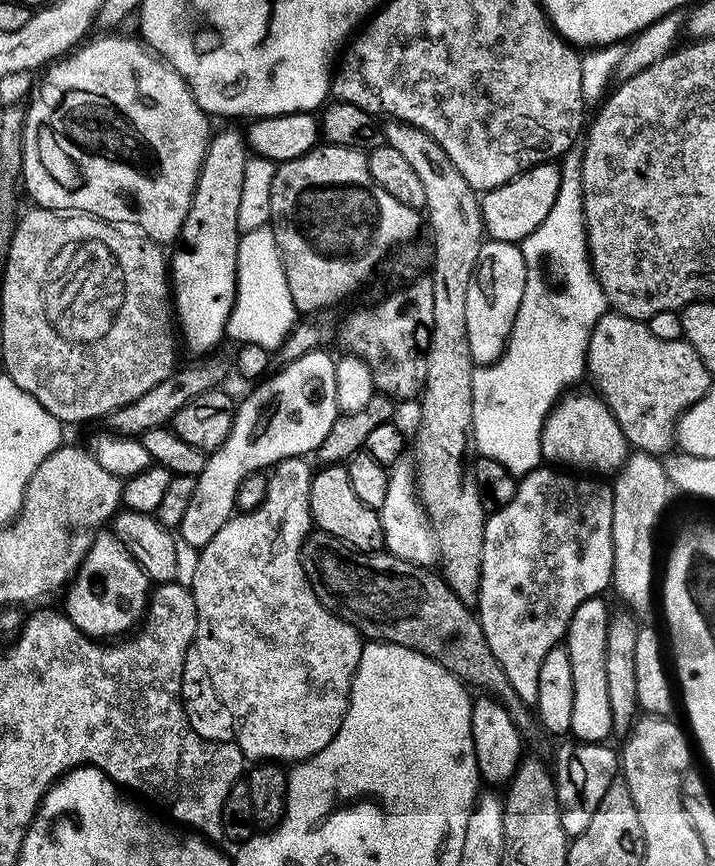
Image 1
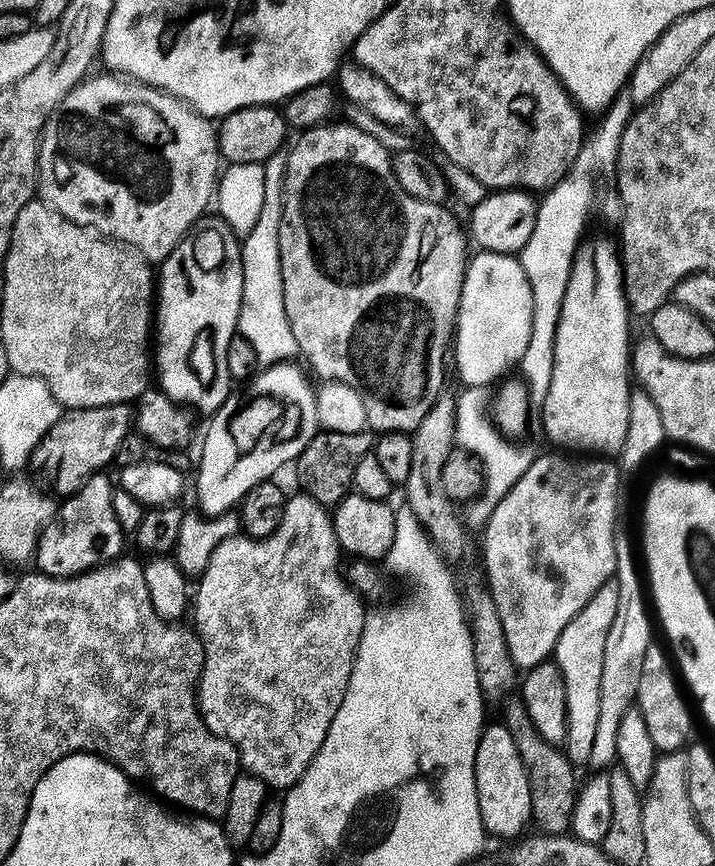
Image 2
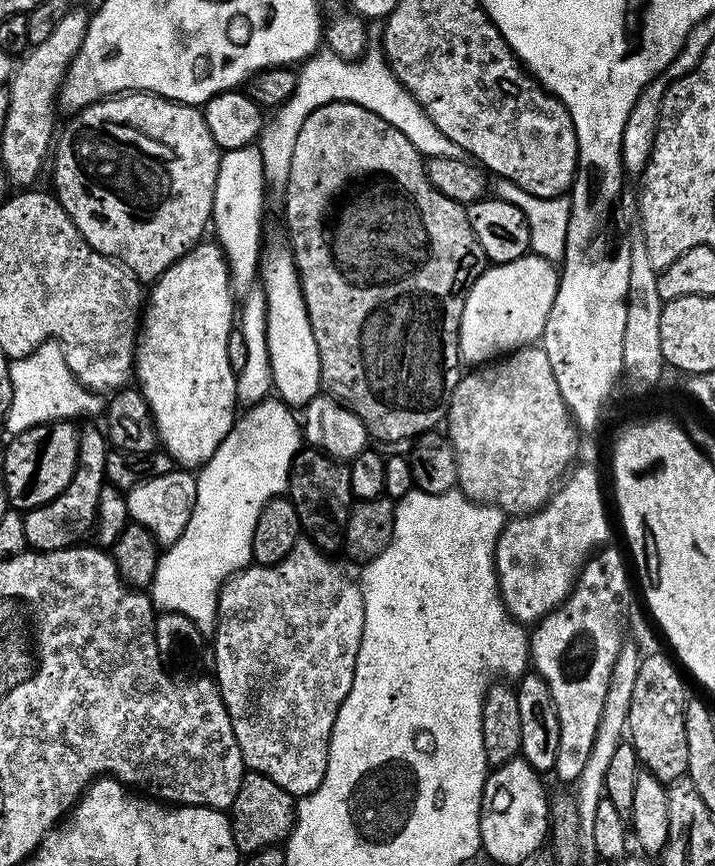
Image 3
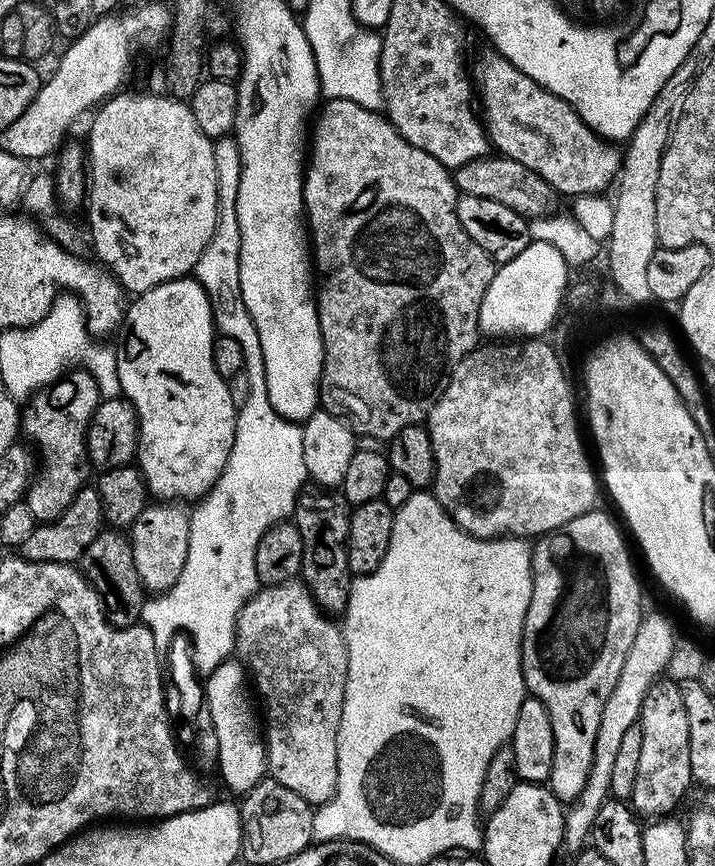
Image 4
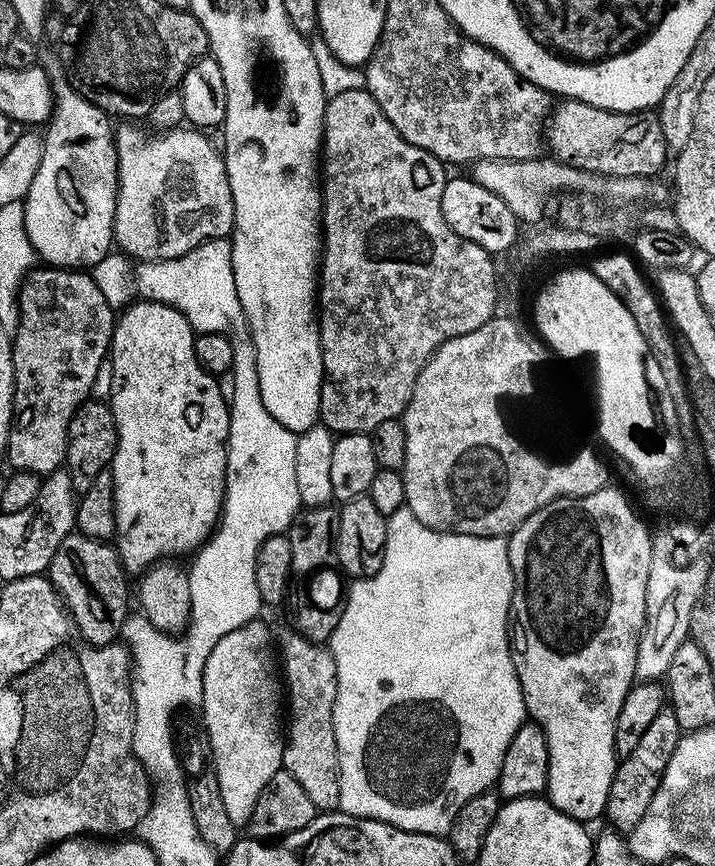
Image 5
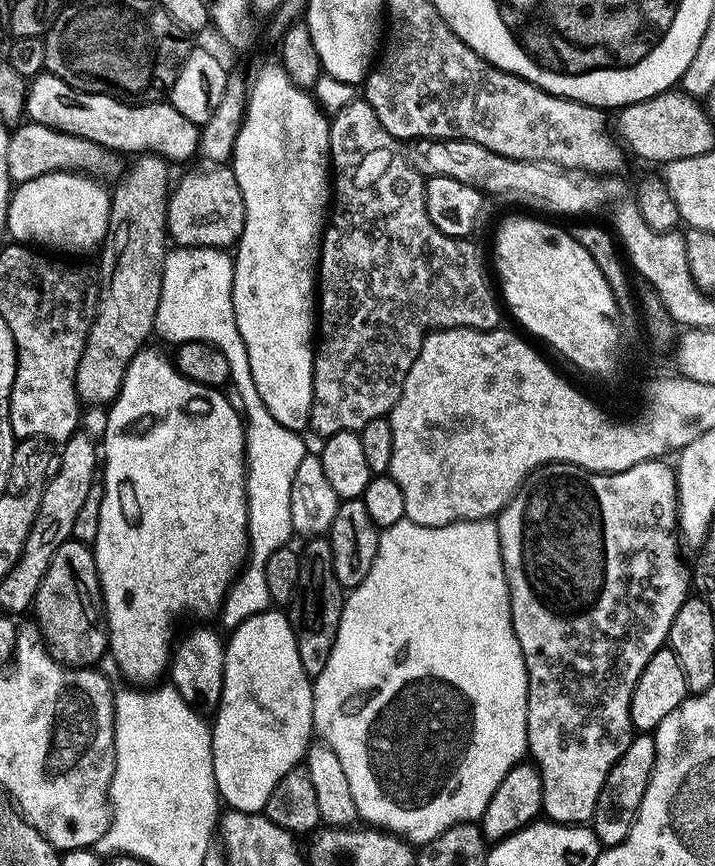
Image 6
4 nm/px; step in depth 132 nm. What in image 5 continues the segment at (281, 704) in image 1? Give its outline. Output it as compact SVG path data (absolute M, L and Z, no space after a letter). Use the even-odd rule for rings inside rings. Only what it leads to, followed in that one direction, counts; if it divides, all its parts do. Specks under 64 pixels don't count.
M295 630L279 633L278 660L282 665L282 684L286 689L286 712L292 715L292 725L286 728L283 771L288 772L306 790L310 802L318 810L336 810L340 806L340 759L334 738L334 698L336 697L336 667L331 651L325 645L310 642Z

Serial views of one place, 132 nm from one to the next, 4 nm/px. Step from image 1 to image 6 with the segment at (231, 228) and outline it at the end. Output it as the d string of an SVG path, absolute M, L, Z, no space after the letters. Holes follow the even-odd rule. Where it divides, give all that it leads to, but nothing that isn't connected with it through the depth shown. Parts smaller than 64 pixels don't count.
M151 346L143 347L134 354L133 360L126 370L120 392L107 409L108 421L102 440L102 456L108 461L102 464L102 514L98 522L98 538L94 545L96 569L100 575L100 594L104 598L104 614L108 622L108 646L110 656L116 659L125 681L136 686L152 686L157 683L160 675L165 675L170 664L174 647L172 627L179 616L212 616L219 613L224 597L227 596L233 580L236 579L248 558L248 491L246 490L246 457L244 454L245 421L232 404L223 396L220 388L207 388L205 384L194 382L177 372L175 363L168 360Z

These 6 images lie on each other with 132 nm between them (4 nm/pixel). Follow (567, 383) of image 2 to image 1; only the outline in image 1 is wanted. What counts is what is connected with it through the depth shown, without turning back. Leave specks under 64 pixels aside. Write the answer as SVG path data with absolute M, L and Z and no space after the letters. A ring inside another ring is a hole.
M591 391L575 392L561 396L546 418L540 435L541 457L549 465L579 470L584 474L618 473L628 460L628 440L622 434L614 414L604 405L599 395Z

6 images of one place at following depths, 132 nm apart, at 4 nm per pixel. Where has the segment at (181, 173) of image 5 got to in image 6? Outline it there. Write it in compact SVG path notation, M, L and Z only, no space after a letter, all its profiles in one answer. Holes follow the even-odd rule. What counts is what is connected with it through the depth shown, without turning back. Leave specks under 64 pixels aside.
M212 166L209 172L188 172L180 181L175 181L167 202L167 235L177 245L186 248L231 249L237 243L244 229L244 203L238 190L231 167Z

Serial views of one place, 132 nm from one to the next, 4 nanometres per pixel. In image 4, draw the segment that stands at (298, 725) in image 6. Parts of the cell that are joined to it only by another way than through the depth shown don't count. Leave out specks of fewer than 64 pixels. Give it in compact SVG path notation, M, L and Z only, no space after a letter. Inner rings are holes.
M224 658L207 675L208 685L203 685L202 696L208 699L206 707L214 722L214 733L218 736L218 771L230 791L243 794L266 776L264 737L257 713L256 716L252 713L252 704L248 701L250 684L246 679L246 668L239 659Z

